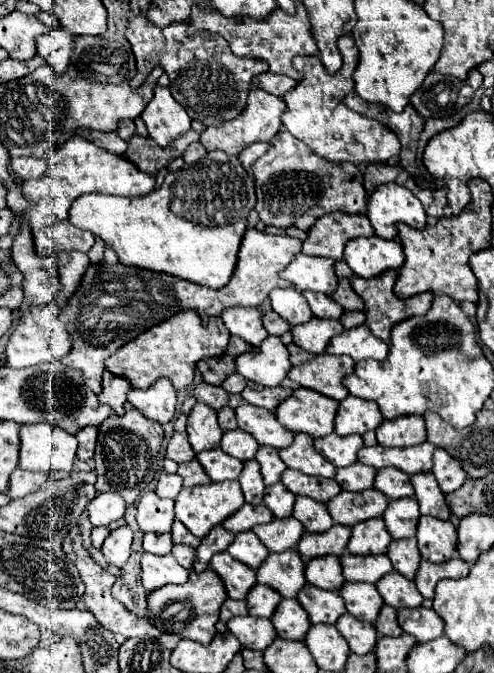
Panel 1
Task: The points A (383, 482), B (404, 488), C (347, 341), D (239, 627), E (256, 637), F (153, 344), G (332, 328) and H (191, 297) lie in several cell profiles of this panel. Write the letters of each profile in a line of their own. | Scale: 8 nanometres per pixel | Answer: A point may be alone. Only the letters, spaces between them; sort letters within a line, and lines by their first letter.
A B
C
D E
F
G
H

